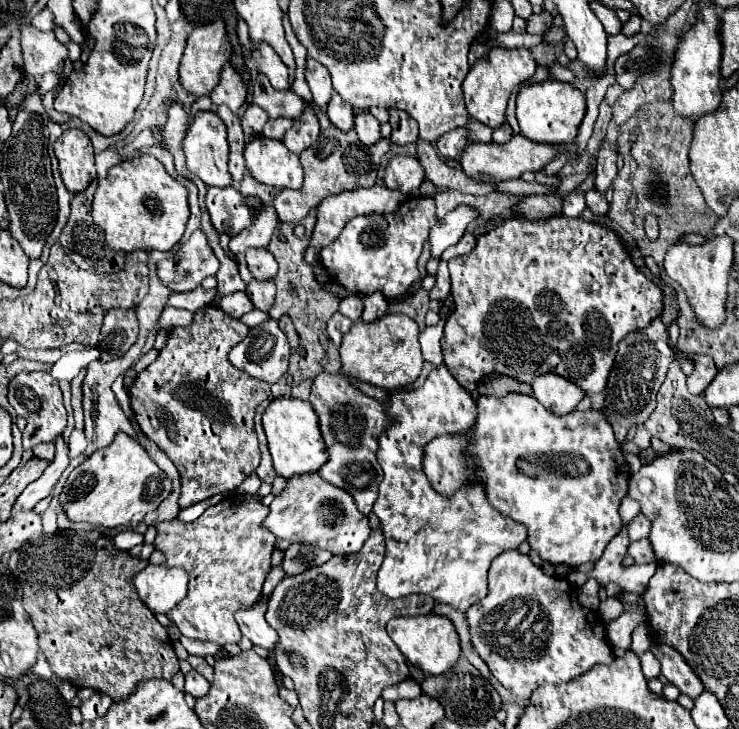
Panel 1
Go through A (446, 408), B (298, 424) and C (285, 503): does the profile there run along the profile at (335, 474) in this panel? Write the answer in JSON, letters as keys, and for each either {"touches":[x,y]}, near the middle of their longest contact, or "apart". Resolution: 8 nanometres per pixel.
{"A":{"touches":[376,454]},"B":{"touches":[320,433]},"C":{"touches":[342,490]}}

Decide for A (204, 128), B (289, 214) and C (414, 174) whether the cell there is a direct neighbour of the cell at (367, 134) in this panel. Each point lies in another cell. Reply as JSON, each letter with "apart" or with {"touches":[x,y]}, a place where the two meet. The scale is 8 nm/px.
{"A":"apart","B":{"touches":[362,142]},"C":"apart"}

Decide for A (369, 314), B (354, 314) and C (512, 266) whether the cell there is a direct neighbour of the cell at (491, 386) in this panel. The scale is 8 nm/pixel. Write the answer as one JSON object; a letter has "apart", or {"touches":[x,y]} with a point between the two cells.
{"A":"apart","B":"apart","C":{"touches":[503,375]}}

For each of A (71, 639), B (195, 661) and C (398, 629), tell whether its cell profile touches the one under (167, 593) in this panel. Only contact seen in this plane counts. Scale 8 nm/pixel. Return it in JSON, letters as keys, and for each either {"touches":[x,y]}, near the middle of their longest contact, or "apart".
{"A":{"touches":[138,593]},"B":"apart","C":"apart"}

